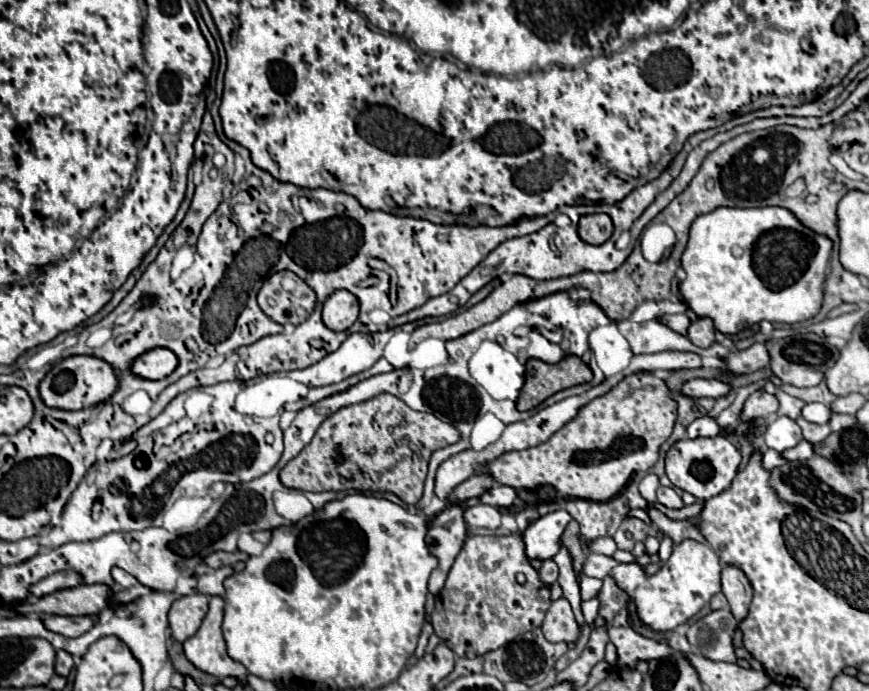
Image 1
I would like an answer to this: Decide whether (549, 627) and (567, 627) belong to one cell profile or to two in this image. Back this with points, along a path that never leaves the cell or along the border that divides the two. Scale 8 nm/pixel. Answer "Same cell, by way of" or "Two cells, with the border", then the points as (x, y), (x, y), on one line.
Same cell, by way of (563, 634)

